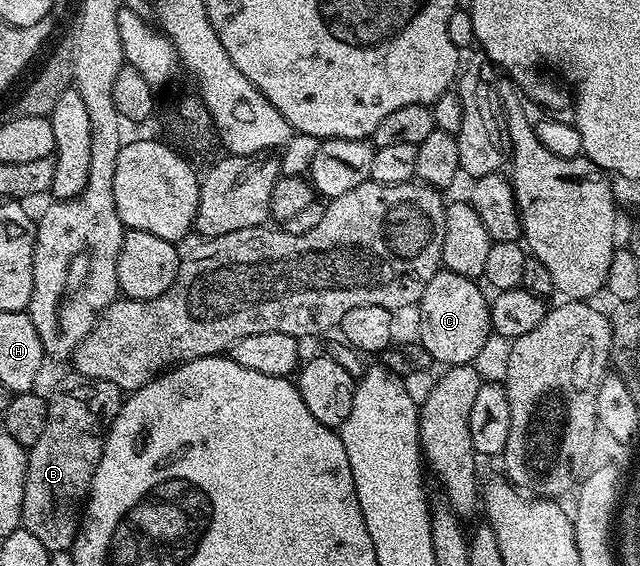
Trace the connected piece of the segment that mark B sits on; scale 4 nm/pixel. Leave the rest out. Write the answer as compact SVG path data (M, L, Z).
M68 372L47 398L47 419L45 432L27 450L27 475L23 489L23 521L21 526L41 540L45 548L52 550L70 550L79 535L81 515L85 510L87 494L91 490L91 481L97 472L97 464L103 455L103 440L110 430L113 420L119 415L119 409L125 401L124 391L109 380L97 380L84 374Z

